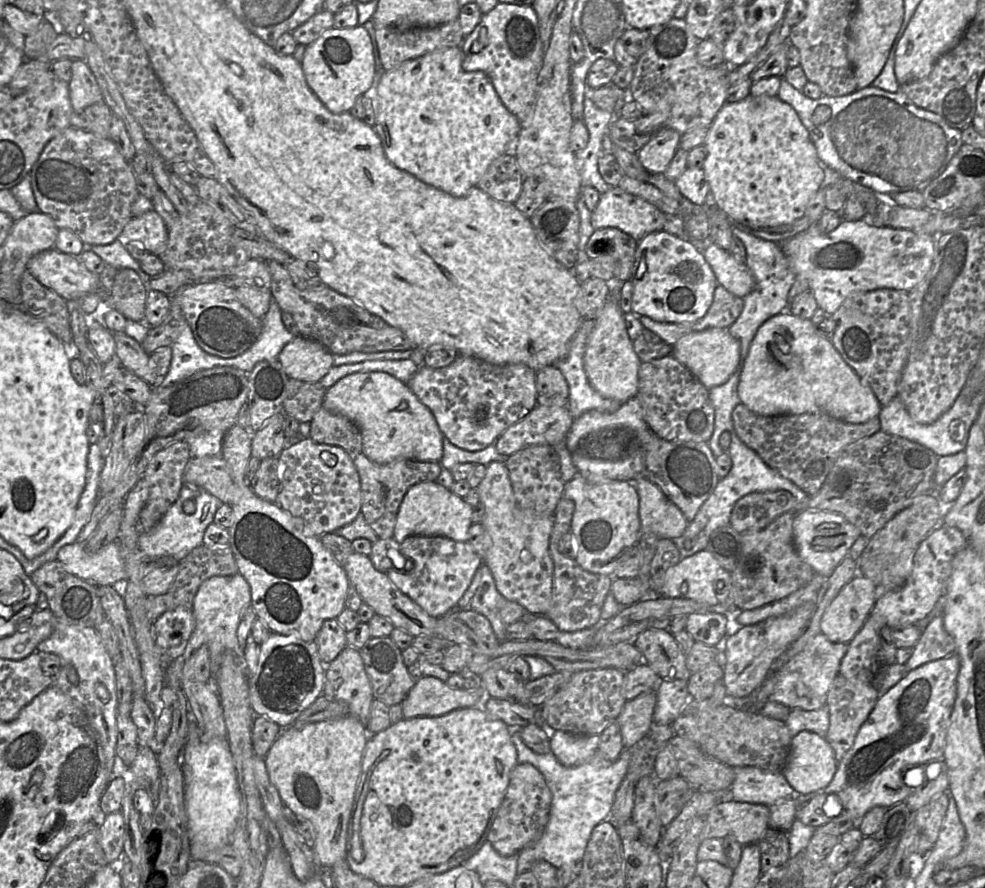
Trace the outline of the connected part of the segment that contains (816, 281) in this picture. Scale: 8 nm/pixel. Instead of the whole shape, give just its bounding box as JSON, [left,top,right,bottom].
[782,185,936,315]

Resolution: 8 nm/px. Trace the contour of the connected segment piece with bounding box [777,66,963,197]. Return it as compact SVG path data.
M800 66L788 68L781 79L777 96L796 111L825 168L873 190L881 197L906 191L922 192L945 170L963 145L961 130L951 128L939 115L916 107L900 92L892 93L869 86L846 96L823 95L819 99L811 99L802 93L807 83L808 79Z

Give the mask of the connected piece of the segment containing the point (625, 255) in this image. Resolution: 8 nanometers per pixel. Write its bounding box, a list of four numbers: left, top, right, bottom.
[585,227,638,281]

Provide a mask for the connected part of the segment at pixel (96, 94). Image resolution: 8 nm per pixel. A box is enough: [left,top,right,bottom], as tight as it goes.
[68,60,103,114]

